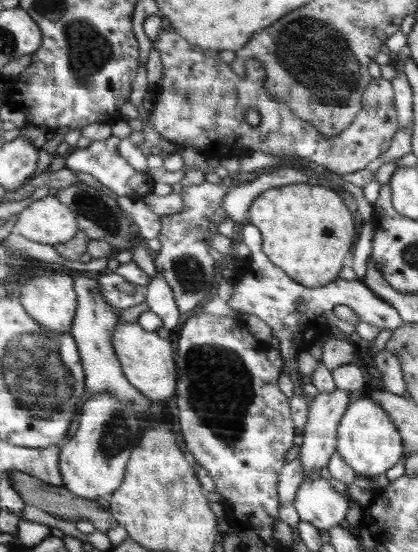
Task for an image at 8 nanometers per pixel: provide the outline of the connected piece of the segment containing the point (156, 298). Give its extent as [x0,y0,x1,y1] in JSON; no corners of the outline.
[146,274,180,330]

